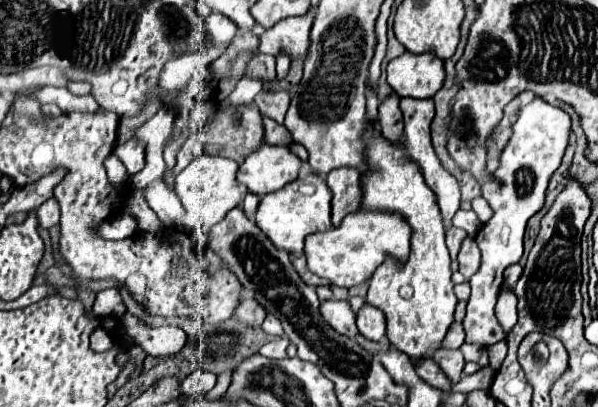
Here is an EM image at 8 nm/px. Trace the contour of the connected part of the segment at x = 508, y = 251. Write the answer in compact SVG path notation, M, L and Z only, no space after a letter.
M536 97L530 105L520 109L518 121L512 125L514 133L500 155L500 167L494 171L494 179L498 179L500 185L488 181L488 185L482 187L482 197L492 207L494 215L482 225L476 235L482 261L480 269L470 279L474 295L498 295L502 287L502 271L508 265L520 261L524 251L522 241L526 223L544 205L546 187L552 173L560 167L564 149L568 145L570 127L570 115L564 109L546 103L542 97Z

